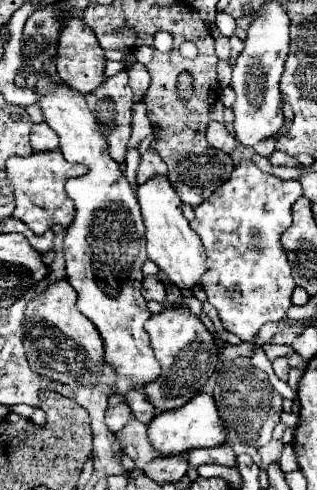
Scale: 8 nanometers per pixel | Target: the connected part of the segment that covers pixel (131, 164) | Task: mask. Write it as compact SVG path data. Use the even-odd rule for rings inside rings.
M130 149L128 155L126 155L126 179L130 183L130 189L136 193L138 191L138 183L136 183L136 169L138 169L138 163L140 163L140 155L136 149Z

